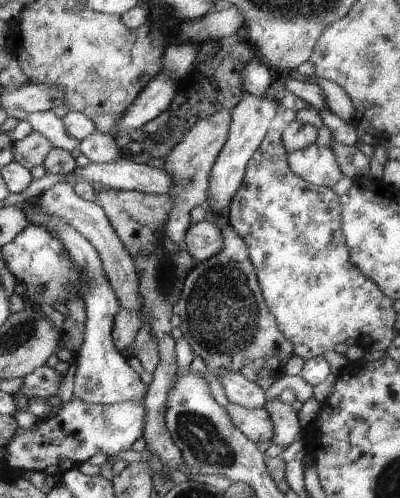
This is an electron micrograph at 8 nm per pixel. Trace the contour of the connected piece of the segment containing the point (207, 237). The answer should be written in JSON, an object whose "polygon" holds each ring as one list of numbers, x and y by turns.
{"polygon":[[207,218,201,223,191,225,188,233,184,235,182,249,202,262,210,259,212,255,220,253,222,245,224,245,224,239,222,239,220,227]]}

